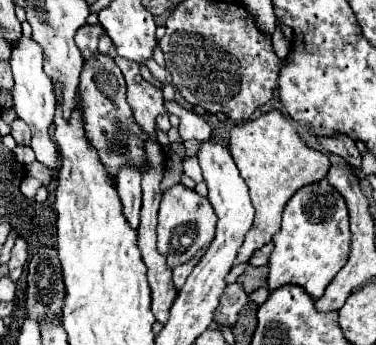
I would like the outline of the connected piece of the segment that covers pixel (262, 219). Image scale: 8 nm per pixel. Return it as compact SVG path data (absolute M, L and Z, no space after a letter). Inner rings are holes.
M279 110L267 112L251 122L235 124L229 136L229 152L241 172L241 178L249 186L249 196L255 208L253 226L247 232L243 246L239 248L237 260L233 262L233 266L237 266L247 262L259 246L271 242L273 234L279 232L281 208L285 208L289 196L293 196L297 188L303 188L309 182L325 178L329 172L329 158L323 152L307 148L301 142L299 134L293 130L291 120L285 118Z

